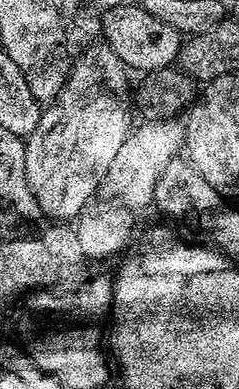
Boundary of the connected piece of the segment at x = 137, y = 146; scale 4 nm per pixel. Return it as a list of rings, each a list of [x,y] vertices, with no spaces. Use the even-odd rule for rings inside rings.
[[[176,117],[145,119],[142,125],[127,135],[123,147],[115,154],[103,182],[104,192],[114,193],[120,204],[134,210],[150,208],[155,195],[155,183],[159,183],[167,170],[178,160],[185,148],[185,122]]]

